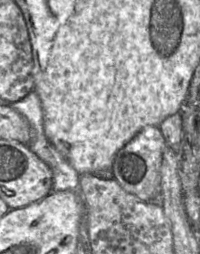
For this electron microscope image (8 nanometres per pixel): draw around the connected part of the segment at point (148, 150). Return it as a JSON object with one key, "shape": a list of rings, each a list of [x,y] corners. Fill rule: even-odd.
{"shape":[[[145,126],[116,153],[112,163],[113,178],[127,192],[134,194],[140,200],[161,204],[161,164],[166,146],[158,126]]]}

